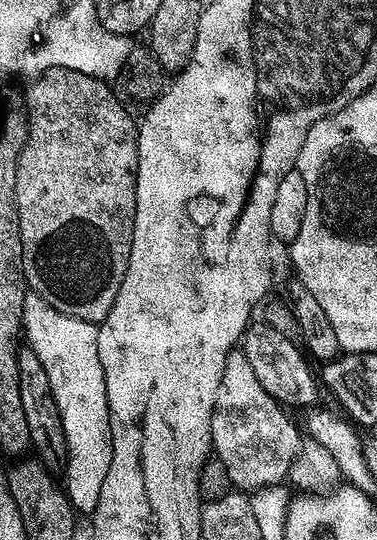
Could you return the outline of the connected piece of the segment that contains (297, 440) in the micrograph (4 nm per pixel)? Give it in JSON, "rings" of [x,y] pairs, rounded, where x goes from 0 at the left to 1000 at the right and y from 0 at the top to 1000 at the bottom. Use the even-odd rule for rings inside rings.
{"rings":[[[639,646],[613,648],[594,667],[594,696],[584,696],[584,719],[573,726],[573,748],[557,780],[557,822],[565,846],[594,859],[610,898],[623,909],[682,911],[761,891],[767,869],[804,826],[806,811],[793,791],[788,796],[753,765],[727,735],[700,726],[700,711],[679,704],[679,689],[668,689],[658,659]]]}

